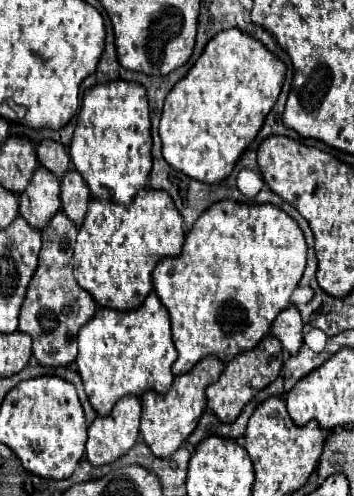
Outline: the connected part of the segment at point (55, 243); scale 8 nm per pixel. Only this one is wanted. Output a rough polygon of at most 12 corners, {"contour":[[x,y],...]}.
{"contour":[[78,227],[42,229],[18,329],[40,365],[70,365],[96,301],[72,277]]}

